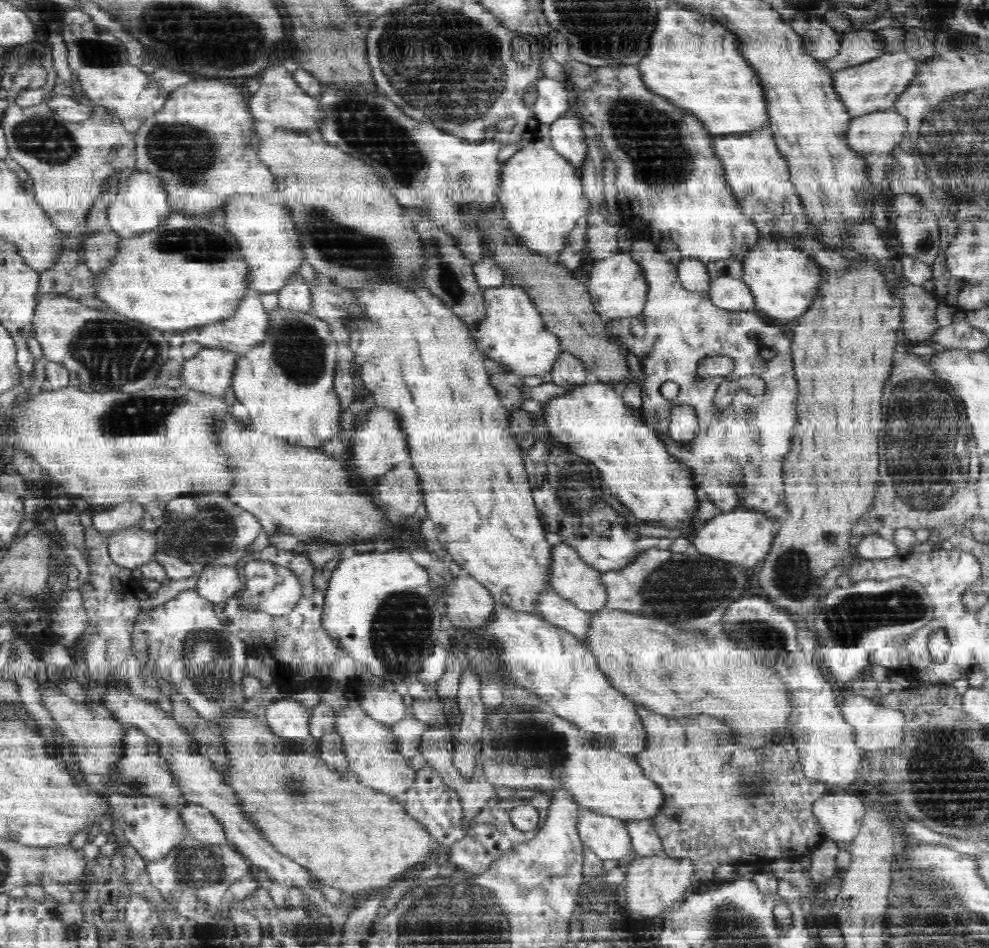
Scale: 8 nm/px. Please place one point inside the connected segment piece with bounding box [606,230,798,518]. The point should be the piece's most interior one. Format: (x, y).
(734, 462)

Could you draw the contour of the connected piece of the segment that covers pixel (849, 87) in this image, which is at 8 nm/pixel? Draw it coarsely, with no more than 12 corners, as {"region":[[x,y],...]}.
{"region":[[906,51],[835,72],[857,117],[894,107],[921,73]]}

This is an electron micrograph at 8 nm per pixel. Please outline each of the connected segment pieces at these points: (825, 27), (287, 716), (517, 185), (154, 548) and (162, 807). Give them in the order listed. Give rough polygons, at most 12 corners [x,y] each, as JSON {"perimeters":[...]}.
{"perimeters":[[[798,17],[805,52],[827,61],[841,53],[842,33],[827,22]],[[295,699],[272,701],[265,716],[276,736],[300,741],[311,713]],[[538,138],[506,161],[497,204],[556,256],[590,205],[580,170]],[[140,524],[116,528],[114,562],[134,569],[155,560],[157,531]],[[107,796],[128,844],[147,861],[187,836],[176,806],[162,798]]]}

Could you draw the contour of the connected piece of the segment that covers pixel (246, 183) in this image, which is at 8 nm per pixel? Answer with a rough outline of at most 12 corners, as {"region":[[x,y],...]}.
{"region":[[220,79],[171,91],[135,138],[172,210],[268,194],[250,95]]}

